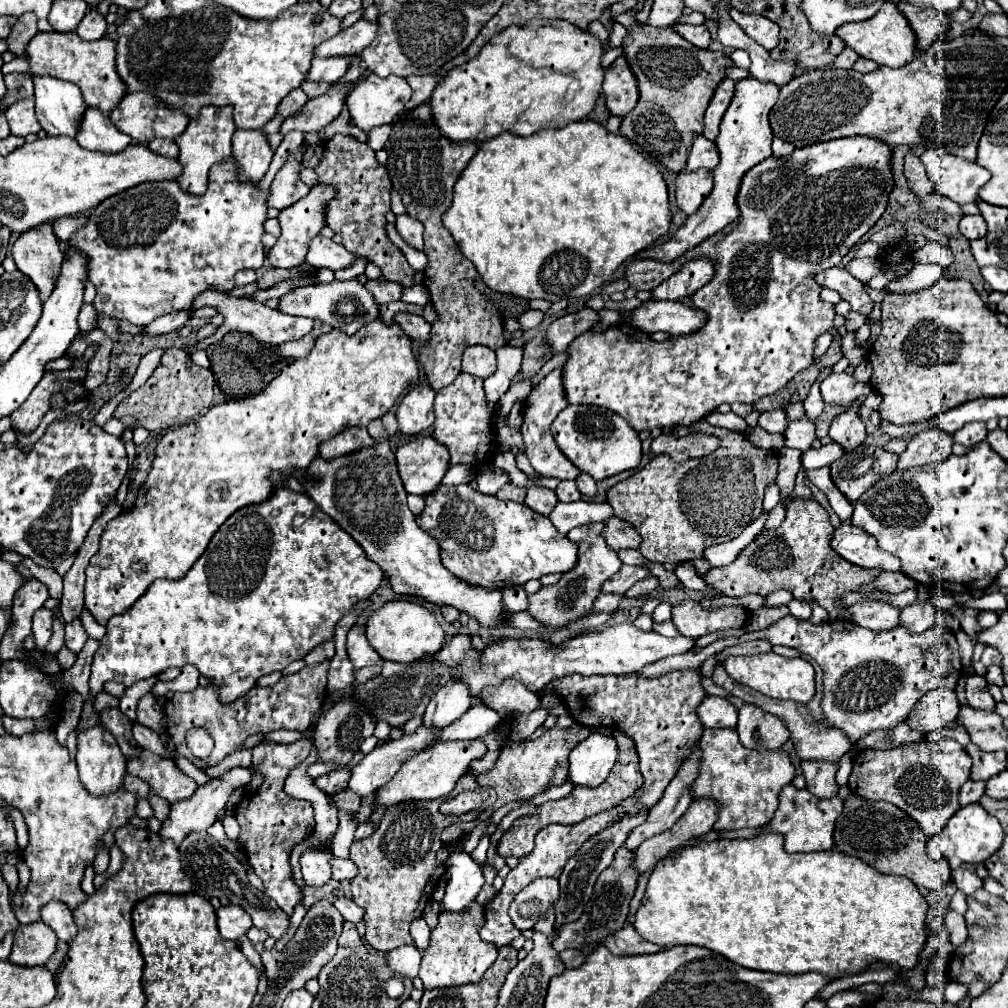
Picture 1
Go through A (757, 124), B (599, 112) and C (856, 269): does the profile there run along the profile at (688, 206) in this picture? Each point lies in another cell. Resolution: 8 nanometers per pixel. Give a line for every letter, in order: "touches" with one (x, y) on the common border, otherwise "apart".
A: touches (706, 197)
B: apart
C: apart

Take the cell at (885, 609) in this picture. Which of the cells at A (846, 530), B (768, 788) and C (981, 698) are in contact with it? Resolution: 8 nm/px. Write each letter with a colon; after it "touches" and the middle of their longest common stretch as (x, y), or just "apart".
A: apart
B: apart
C: apart

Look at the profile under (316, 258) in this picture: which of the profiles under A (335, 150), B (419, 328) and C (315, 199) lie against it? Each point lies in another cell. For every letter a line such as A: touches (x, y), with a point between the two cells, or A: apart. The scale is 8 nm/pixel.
A: touches (353, 251)
B: apart
C: touches (308, 247)

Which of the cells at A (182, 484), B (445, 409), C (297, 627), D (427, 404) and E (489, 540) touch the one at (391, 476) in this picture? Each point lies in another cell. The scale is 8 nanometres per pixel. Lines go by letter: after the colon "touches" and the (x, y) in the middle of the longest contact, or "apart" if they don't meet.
A: touches (311, 462)
B: apart
C: touches (345, 531)
D: touches (396, 420)
E: touches (444, 565)

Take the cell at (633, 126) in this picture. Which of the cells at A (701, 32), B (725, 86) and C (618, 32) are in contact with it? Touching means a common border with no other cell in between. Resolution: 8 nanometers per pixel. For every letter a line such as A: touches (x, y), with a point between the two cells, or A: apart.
A: touches (687, 40)
B: touches (708, 103)
C: touches (625, 29)

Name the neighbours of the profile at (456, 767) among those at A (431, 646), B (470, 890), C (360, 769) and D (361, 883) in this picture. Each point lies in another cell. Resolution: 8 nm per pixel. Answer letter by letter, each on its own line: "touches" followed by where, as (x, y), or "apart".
A: apart
B: apart
C: touches (399, 770)
D: touches (415, 800)

